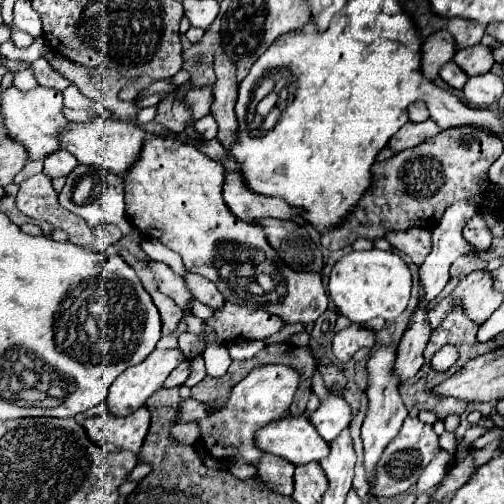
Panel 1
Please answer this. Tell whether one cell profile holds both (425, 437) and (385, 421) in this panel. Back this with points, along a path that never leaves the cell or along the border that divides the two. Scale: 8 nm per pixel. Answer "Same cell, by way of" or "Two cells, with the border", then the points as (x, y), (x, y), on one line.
Two cells, with the border (371, 484), (377, 462), (380, 461), (389, 442), (401, 431), (405, 418), (408, 416)

